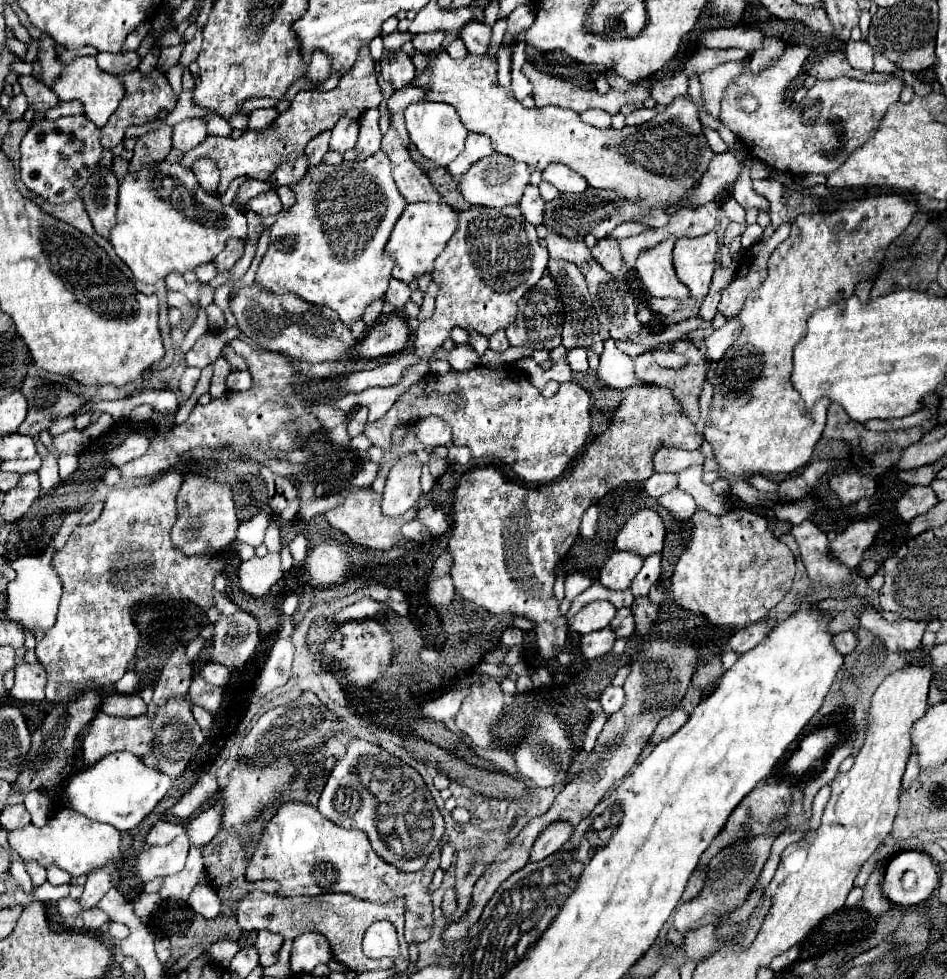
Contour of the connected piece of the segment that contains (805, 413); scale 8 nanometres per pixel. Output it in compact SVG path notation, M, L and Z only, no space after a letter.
M883 194L845 202L841 210L833 214L799 214L791 224L789 238L779 244L769 258L769 276L765 284L757 292L749 294L749 300L737 316L743 324L737 344L733 344L733 348L729 348L729 352L715 362L709 372L709 382L713 384L713 408L709 412L711 426L705 428L705 440L713 444L717 462L727 474L735 474L745 480L747 472L795 472L809 462L825 428L829 398L821 398L813 408L805 408L805 402L791 384L793 348L805 334L805 324L815 310L847 300L853 296L859 282L877 278L885 248L909 226L915 212L917 206L913 200L897 194Z

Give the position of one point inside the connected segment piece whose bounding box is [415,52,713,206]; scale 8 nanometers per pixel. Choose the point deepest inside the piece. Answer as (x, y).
(659, 162)

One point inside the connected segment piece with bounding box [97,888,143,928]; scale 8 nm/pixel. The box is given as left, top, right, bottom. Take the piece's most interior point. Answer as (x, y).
(114, 904)

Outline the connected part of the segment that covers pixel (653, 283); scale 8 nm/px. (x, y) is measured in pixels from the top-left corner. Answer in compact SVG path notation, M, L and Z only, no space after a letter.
M669 236L667 240L643 250L637 258L635 268L651 296L677 298L679 302L685 302L689 298L689 290L685 284L679 282L671 260L675 240L675 236Z

